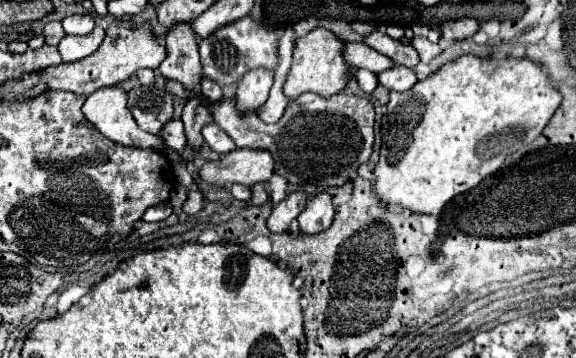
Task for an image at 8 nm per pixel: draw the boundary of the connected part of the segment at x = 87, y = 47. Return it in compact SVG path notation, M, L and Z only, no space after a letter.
M95 27L89 35L65 35L59 43L59 53L63 57L63 61L79 61L85 59L87 55L95 53L97 47L103 43L105 39L105 29L103 27Z

